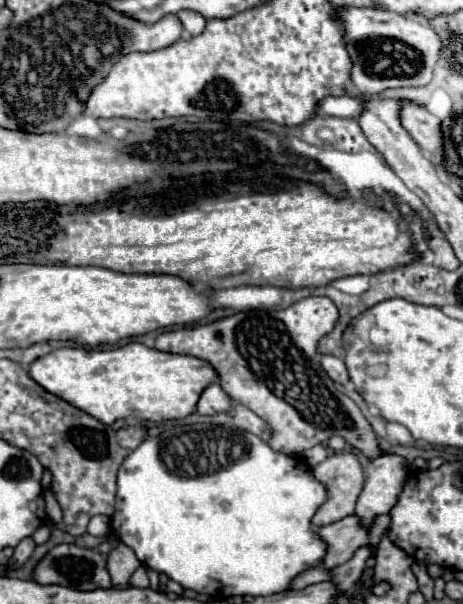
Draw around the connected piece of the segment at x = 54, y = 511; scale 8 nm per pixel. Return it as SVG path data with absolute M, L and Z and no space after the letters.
M46 489L44 497L46 497L46 513L48 513L48 517L54 521L54 525L62 525L62 511L60 511L60 505L56 503L52 491Z

